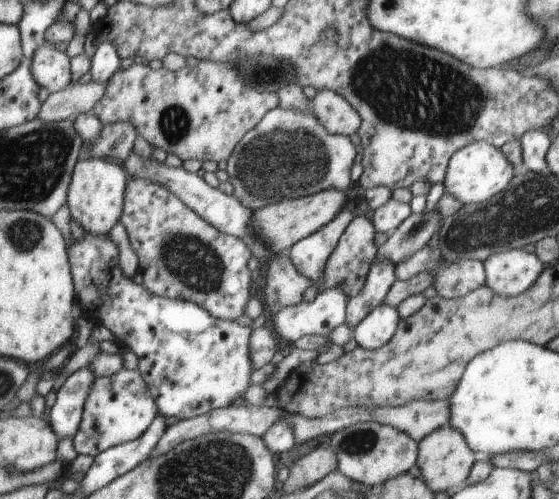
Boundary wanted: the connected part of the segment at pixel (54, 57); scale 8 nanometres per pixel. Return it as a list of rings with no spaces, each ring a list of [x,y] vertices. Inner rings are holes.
[[[48,43],[40,46],[34,52],[30,66],[34,82],[50,93],[64,90],[72,82],[70,60],[68,55],[56,46]]]

